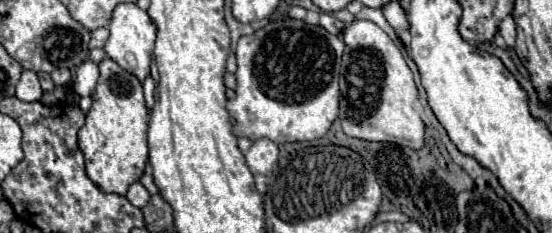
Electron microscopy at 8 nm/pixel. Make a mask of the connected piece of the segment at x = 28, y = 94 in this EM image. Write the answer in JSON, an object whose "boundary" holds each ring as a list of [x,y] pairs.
{"boundary":[[[23,71],[19,83],[17,83],[17,97],[21,101],[39,101],[43,95],[43,89],[39,85],[35,71]]]}

